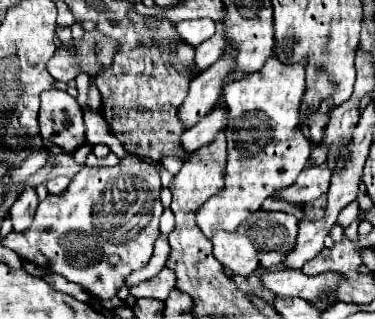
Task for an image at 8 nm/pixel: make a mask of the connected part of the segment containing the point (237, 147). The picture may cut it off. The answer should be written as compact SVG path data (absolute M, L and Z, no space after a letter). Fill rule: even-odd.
M272 54L262 70L244 74L238 80L232 80L224 86L224 102L228 106L228 126L224 128L228 140L228 164L226 164L226 186L220 194L212 196L196 214L196 224L206 238L212 238L216 232L234 232L248 216L260 210L264 198L272 196L276 190L288 188L296 182L296 176L306 166L312 144L300 132L300 100L306 92L304 80L306 60L286 64L276 54Z

